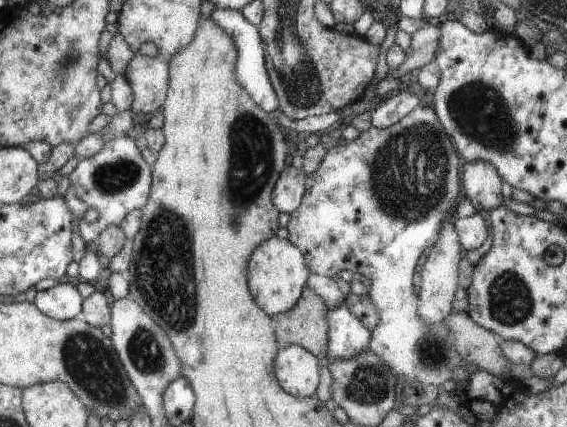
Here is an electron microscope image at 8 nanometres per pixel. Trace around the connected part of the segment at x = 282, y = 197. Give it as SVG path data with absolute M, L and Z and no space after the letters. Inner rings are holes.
M292 165L284 167L274 190L275 207L280 213L290 214L300 206L304 193L305 174Z

